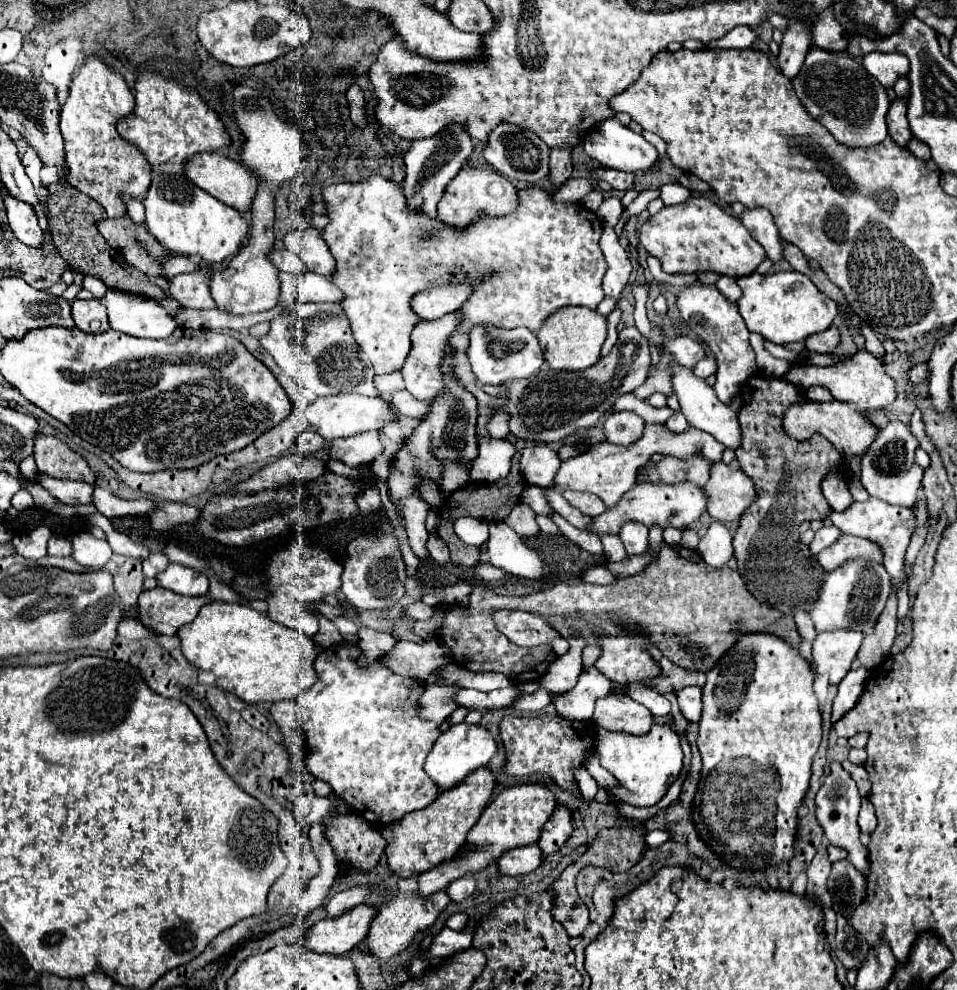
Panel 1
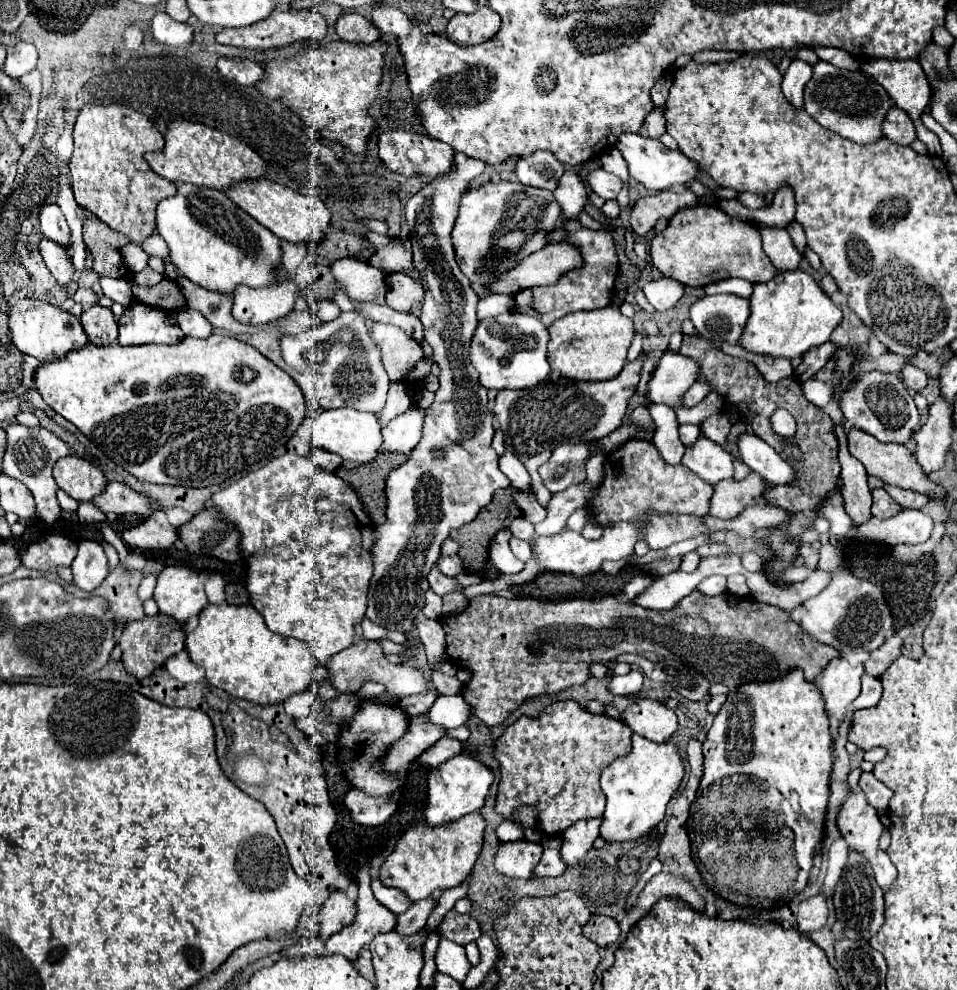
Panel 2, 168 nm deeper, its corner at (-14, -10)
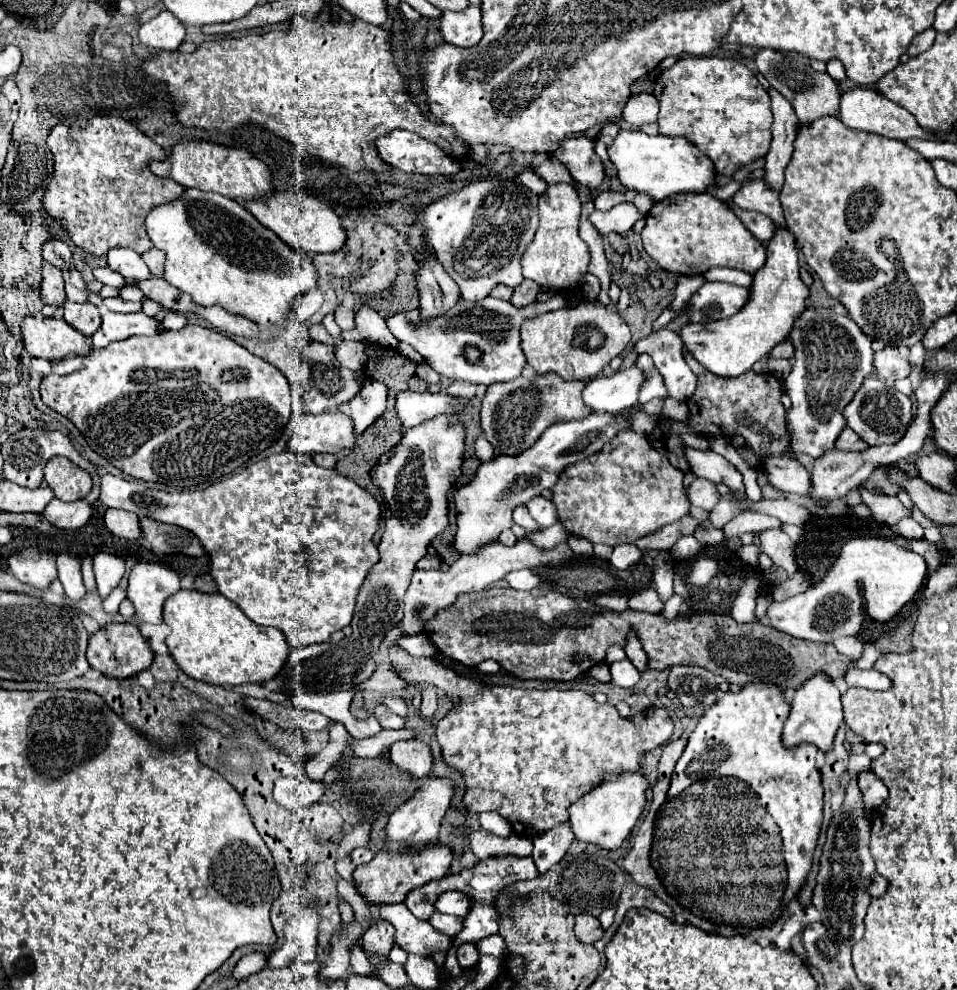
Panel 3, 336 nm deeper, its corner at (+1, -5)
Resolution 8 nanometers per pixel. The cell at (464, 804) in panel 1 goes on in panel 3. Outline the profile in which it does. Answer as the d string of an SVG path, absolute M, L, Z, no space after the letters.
M439 843L429 847L429 851L421 851L421 855L389 855L389 851L379 851L369 863L359 865L353 871L355 889L365 899L367 905L403 903L409 891L413 891L433 879L443 879L443 875L449 873L451 859L453 859L453 851Z

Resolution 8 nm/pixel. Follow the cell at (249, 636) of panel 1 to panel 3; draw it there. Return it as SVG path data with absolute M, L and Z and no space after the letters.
M179 589L163 605L163 621L171 629L165 643L175 663L189 677L209 685L241 685L273 679L285 665L285 655L289 655L289 645L279 629L255 625L235 603L219 593Z

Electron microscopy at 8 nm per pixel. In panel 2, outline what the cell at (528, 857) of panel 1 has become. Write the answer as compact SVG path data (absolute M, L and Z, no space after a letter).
M526 840L502 842L496 852L496 870L508 878L532 878L542 858L542 844Z

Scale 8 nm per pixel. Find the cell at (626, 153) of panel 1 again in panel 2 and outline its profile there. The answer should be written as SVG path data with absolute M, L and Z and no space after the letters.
M626 132L618 138L616 148L620 150L622 158L626 160L630 176L634 180L638 180L650 192L662 192L662 190L668 190L668 188L678 186L678 184L688 184L698 174L698 166L694 160L688 160L682 152L668 150L660 140L654 140L654 138L646 138L640 134Z

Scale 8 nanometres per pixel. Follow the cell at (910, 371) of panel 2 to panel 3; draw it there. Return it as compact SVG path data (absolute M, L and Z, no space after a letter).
M885 347L875 353L875 371L879 378L889 382L907 378L911 372L911 365L897 347Z

